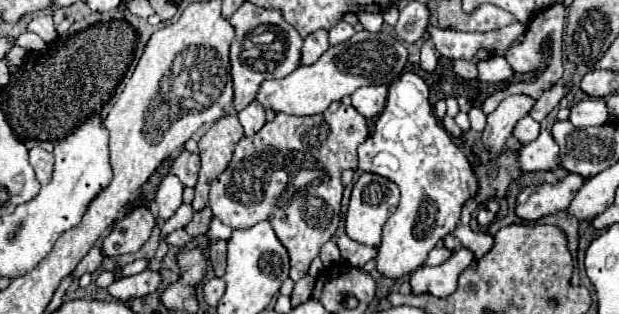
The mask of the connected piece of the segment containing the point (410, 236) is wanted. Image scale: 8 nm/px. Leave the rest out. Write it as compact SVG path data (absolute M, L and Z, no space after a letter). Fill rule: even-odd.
M403 73L397 81L391 83L385 111L375 123L375 133L369 135L363 145L359 145L359 169L385 175L401 189L399 207L383 227L383 241L377 253L377 269L387 277L403 277L419 269L425 263L429 251L455 229L463 205L477 195L477 177L467 157L435 119L429 105L429 89L415 73Z

